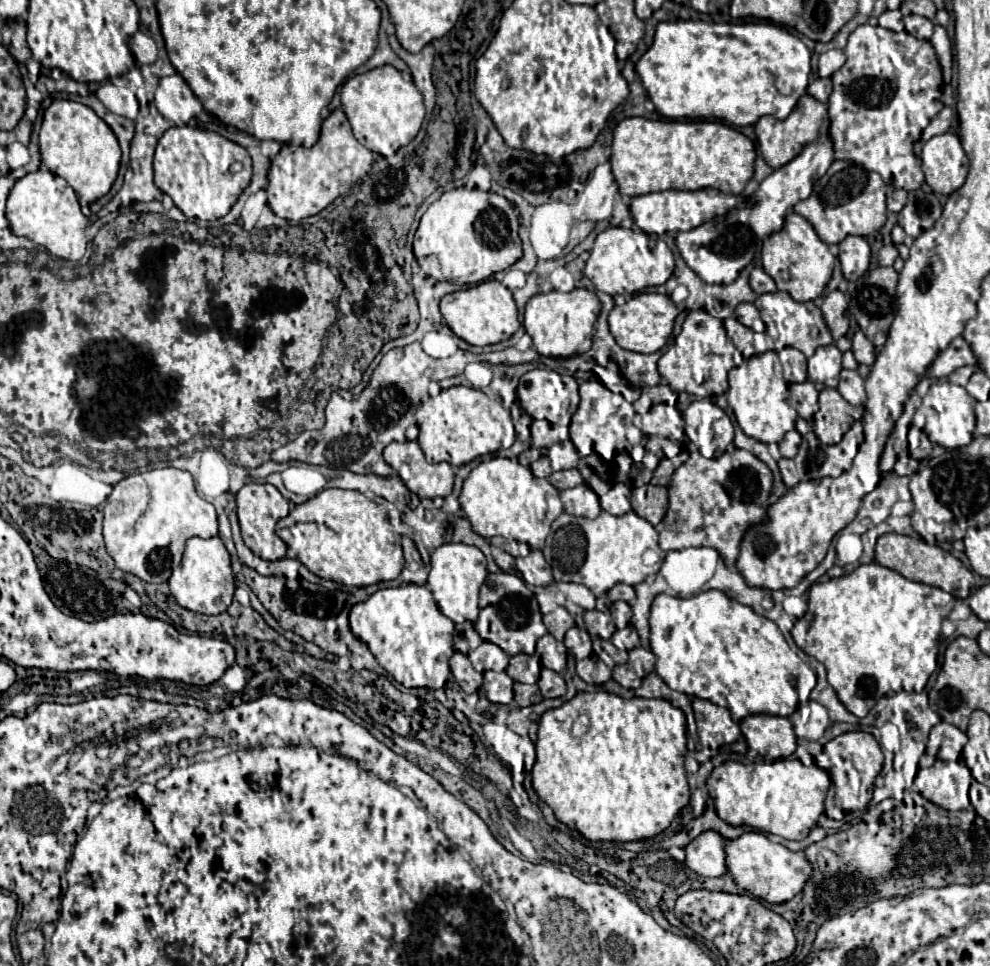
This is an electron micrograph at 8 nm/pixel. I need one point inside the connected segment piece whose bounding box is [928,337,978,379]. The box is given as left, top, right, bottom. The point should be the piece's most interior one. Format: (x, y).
(958, 354)

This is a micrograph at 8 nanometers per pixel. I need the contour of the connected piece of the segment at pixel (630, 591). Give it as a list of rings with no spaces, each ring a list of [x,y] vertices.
[[[618,583],[608,591],[608,597],[610,597],[610,601],[620,601],[622,599],[626,603],[632,603],[634,601],[634,587]]]

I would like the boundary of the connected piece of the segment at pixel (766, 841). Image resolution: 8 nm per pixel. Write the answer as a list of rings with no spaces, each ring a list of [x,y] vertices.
[[[750,831],[726,843],[726,867],[734,883],[746,889],[750,895],[764,899],[768,903],[790,901],[796,893],[802,891],[806,879],[810,877],[810,863],[804,851],[790,851],[780,843],[774,843],[767,835]]]

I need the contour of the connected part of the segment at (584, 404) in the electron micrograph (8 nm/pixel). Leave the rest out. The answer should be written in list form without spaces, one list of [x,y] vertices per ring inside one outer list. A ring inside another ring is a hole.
[[[584,381],[580,385],[580,399],[582,401],[578,405],[578,411],[572,415],[570,423],[570,439],[576,445],[580,457],[590,455],[594,451],[604,461],[612,461],[618,453],[630,449],[628,441],[632,441],[632,446],[641,442],[643,434],[633,423],[633,405],[620,393],[612,393],[600,381]]]

